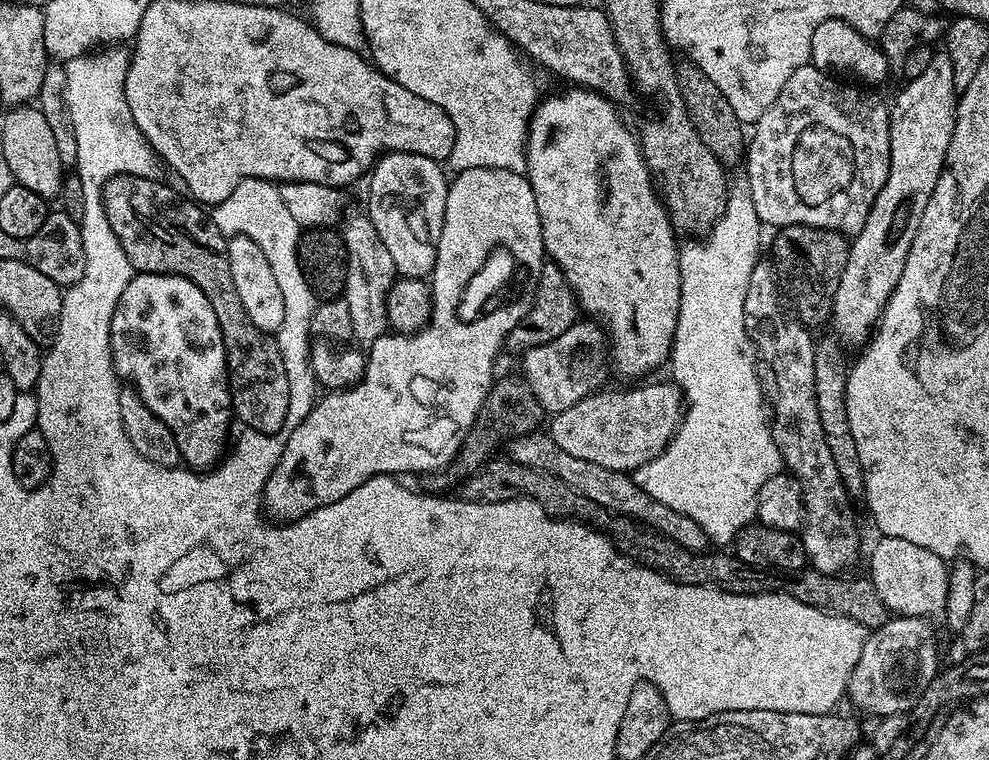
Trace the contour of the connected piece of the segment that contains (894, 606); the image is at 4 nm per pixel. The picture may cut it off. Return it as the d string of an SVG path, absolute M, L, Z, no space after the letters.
M880 536L872 548L872 557L868 560L870 579L878 598L886 602L889 613L896 616L939 617L946 606L949 565L938 554L906 542L906 538Z

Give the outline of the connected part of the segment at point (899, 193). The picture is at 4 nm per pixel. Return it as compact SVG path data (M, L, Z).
M937 51L930 58L926 70L905 85L897 94L896 101L891 101L888 113L890 174L886 178L886 186L878 190L878 198L874 198L874 206L870 206L866 226L851 237L846 270L842 270L842 282L838 282L838 294L832 303L831 331L844 346L867 344L880 323L886 302L890 294L894 294L898 278L902 278L906 254L910 254L926 202L930 202L930 194L934 194L934 186L938 186L950 138L954 134L958 90L954 86L954 66L950 66L948 53Z

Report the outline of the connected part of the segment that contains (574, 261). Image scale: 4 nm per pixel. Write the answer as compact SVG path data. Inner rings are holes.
M568 86L565 92L556 92L537 103L532 112L532 120L528 123L528 145L526 146L526 173L530 186L534 190L534 202L538 202L538 214L542 222L542 238L547 259L559 266L562 274L566 274L566 282L576 295L577 305L584 308L593 321L602 322L602 327L610 341L610 360L624 376L640 376L643 372L652 372L660 363L667 361L672 355L672 343L678 326L678 310L680 309L680 248L676 239L668 210L654 183L654 177L644 154L640 151L637 133L624 125L622 117L616 113L617 105L599 92L583 86Z

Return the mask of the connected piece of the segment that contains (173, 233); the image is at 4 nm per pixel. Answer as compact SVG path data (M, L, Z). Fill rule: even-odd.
M116 176L108 182L104 188L104 209L106 210L106 218L110 222L110 230L114 230L114 234L118 234L118 242L122 242L122 250L126 250L126 258L130 258L130 266L132 267L133 273L149 272L150 274L181 276L190 282L194 282L198 286L198 290L202 290L202 294L206 294L206 298L210 298L210 306L214 306L214 315L218 318L218 326L222 330L222 342L226 346L228 389L232 391L232 411L235 419L239 423L241 420L244 423L243 427L253 432L261 432L262 434L283 432L284 423L286 422L286 406L290 406L290 382L286 382L286 366L282 366L282 354L276 345L275 335L258 330L258 326L254 326L254 322L250 322L250 318L242 306L242 298L238 298L238 289L234 286L234 278L230 274L228 240L218 230L218 226L214 226L211 215L201 205L193 202L191 199L185 198L183 195L180 197L170 185L159 184L158 181L159 179L150 176Z

